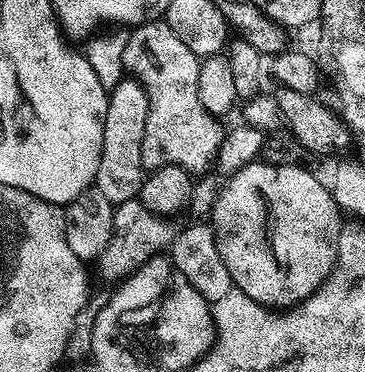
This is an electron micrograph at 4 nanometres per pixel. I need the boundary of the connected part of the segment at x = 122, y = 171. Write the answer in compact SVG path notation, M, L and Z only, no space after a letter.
M128 76L108 93L107 116L103 120L103 152L99 156L99 172L95 188L114 204L134 201L140 195L147 173L143 164L143 132L147 128L149 105L147 92Z

